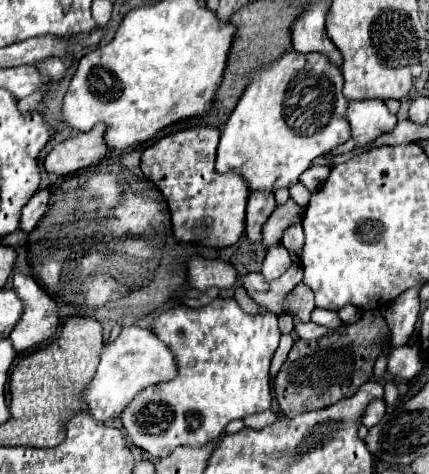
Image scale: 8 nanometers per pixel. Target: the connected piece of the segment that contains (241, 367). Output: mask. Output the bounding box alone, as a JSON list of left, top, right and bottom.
[120,298,280,458]

